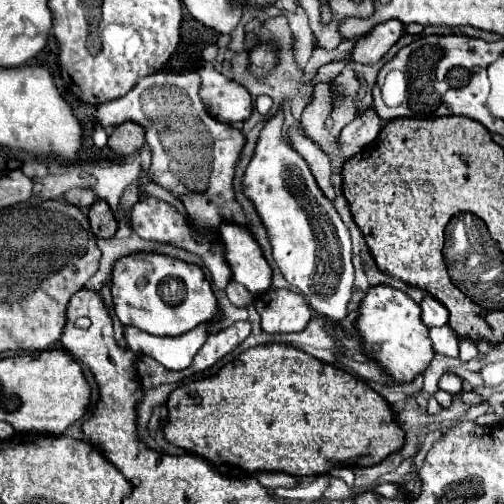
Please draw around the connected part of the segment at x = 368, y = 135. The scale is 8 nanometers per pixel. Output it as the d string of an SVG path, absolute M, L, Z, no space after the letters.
M368 109L364 115L358 115L358 119L354 119L342 129L340 143L366 147L378 137L380 129L382 129L382 119L376 115L374 109Z

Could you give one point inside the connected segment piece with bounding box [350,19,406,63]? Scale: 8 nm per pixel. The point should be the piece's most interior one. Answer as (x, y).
(372, 47)

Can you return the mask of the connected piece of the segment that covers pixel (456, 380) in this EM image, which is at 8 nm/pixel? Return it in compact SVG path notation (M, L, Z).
M444 373L442 377L440 377L440 381L438 381L438 387L442 389L442 391L446 391L446 393L450 393L450 395L456 395L456 393L460 393L462 391L462 377L460 375L456 375L456 373Z

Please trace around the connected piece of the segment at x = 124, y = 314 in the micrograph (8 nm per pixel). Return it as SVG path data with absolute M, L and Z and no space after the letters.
M130 253L114 263L112 301L124 327L170 337L182 335L196 325L214 319L219 311L210 279L198 265L154 253Z

